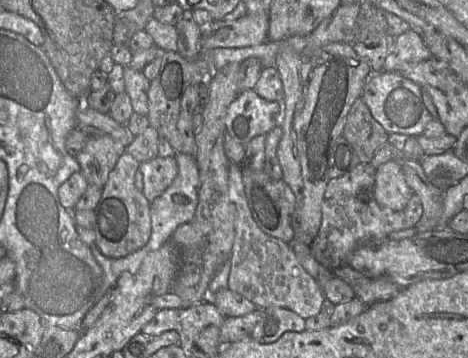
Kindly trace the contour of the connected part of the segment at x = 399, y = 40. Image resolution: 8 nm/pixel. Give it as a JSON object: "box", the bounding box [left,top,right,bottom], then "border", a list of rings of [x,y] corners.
{"box":[383,29,432,72],"border":[[[409,29],[396,37],[395,48],[387,56],[383,70],[397,72],[403,63],[418,63],[432,57],[422,37],[413,29]]]}

